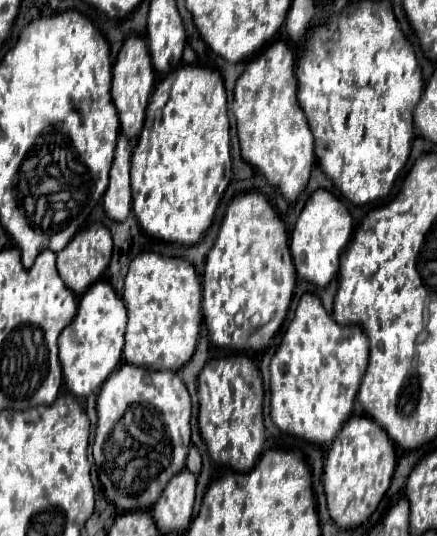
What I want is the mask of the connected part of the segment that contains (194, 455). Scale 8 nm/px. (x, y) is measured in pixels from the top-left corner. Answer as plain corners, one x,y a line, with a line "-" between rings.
192,443
192,445
190,445
190,451
188,451
186,467
188,467
188,471
192,471
194,475
198,475
198,473
200,473
200,465
202,465
202,457
200,457
200,451
198,451
198,447

